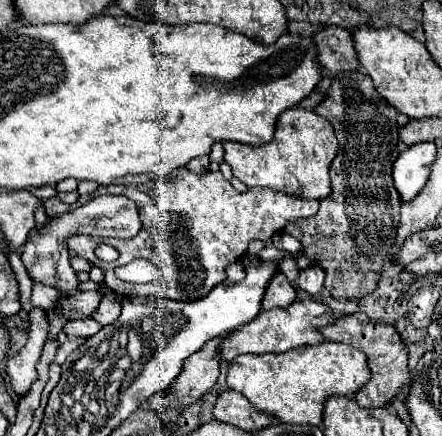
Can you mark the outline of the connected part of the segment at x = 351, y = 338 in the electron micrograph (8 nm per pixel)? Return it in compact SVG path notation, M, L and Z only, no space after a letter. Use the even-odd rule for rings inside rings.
M353 313L353 315L345 315L341 319L337 319L333 325L327 325L321 329L323 337L327 341L337 341L337 343L347 343L351 347L361 349L363 353L367 353L369 357L369 367L373 371L373 377L369 383L365 383L365 387L361 387L355 393L355 401L361 407L367 409L377 409L377 407L385 407L401 389L403 385L409 381L409 353L407 347L401 339L401 335L397 333L395 325L389 323L381 323L381 321L371 321L369 317L361 315L361 313Z

